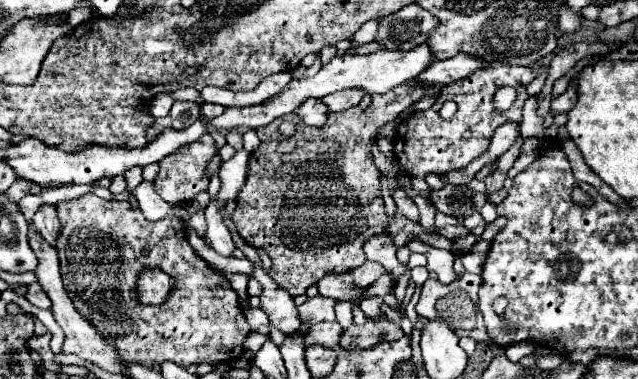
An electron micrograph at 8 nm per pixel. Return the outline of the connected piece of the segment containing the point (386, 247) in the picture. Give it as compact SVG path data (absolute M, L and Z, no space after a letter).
M379 234L377 238L369 238L363 244L363 252L365 252L367 260L373 260L373 262L379 262L381 266L385 266L395 280L399 280L407 270L407 266L403 266L397 260L397 256L395 256L397 248L393 246L389 234Z

